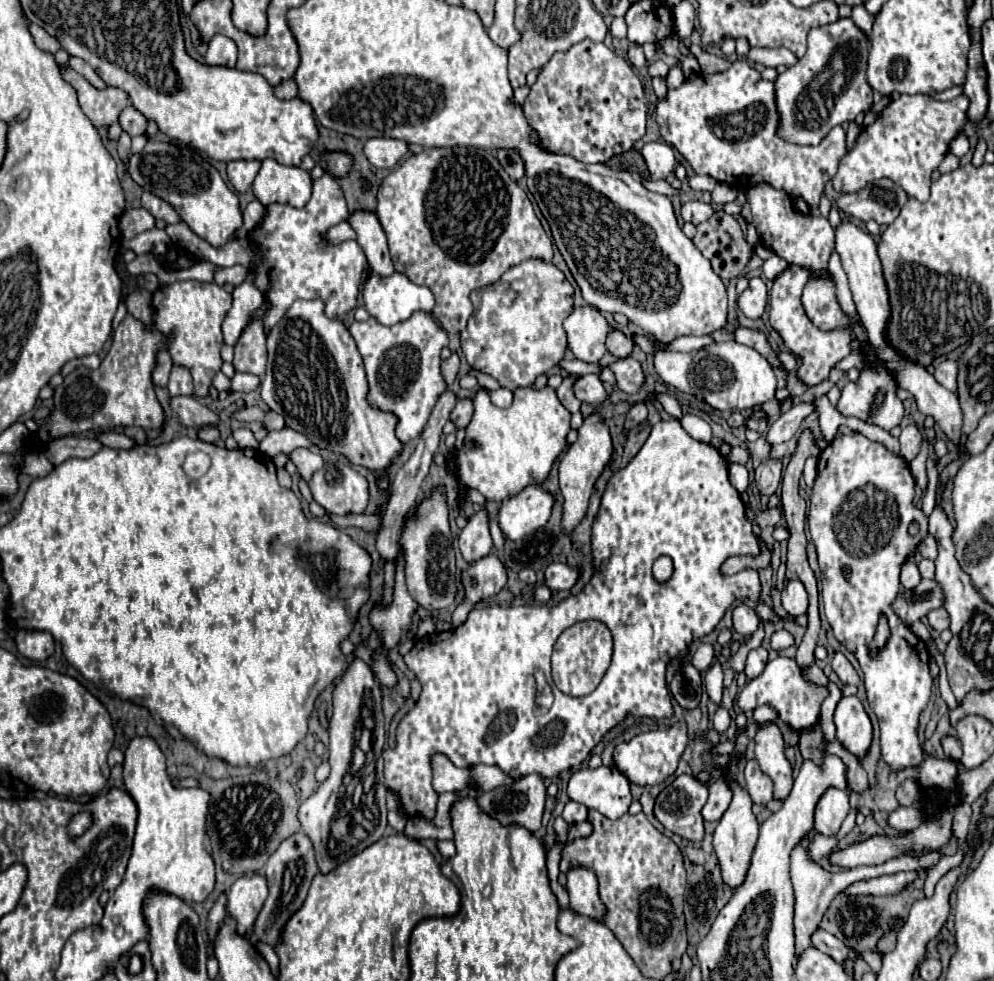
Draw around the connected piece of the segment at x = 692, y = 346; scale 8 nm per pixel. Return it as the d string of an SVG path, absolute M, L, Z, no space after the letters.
M684 336L684 338L676 338L672 344L666 344L664 350L668 350L668 346L672 346L674 350L684 350L684 352L692 352L692 350L700 350L704 348L706 344L712 344L714 338L712 336L702 336L702 338L696 338L696 336Z

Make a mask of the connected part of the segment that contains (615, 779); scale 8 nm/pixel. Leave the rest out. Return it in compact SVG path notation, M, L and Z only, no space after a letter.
M600 766L596 770L590 768L578 770L572 774L568 786L588 786L588 788L572 788L574 792L568 794L570 800L594 808L606 818L620 818L622 814L628 812L628 806L632 802L630 782L616 768Z

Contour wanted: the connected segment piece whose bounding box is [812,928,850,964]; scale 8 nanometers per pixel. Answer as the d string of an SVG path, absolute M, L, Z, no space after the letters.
M818 928L818 930L814 932L814 936L812 936L812 944L814 944L820 952L828 954L830 958L834 958L838 964L844 964L844 962L848 960L850 948L848 948L842 940L838 940L836 936L832 936L832 934L828 934L828 932L820 930L820 928Z

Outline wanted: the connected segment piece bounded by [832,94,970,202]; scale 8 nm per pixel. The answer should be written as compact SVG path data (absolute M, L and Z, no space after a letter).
M908 96L892 100L874 124L862 128L856 146L840 160L838 172L832 178L834 190L840 194L858 192L866 182L878 178L890 178L900 184L910 198L926 202L930 198L930 174L944 160L950 142L968 124L970 98L958 96L948 102L934 100L932 96Z

